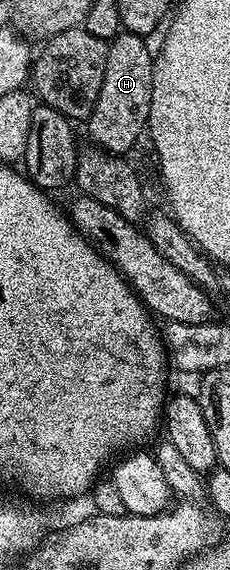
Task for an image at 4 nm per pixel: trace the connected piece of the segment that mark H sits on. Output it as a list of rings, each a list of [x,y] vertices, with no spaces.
[[[119,31],[107,45],[104,82],[97,104],[86,120],[89,138],[99,149],[119,156],[125,155],[149,125],[152,84],[154,83],[154,54],[141,35]]]

